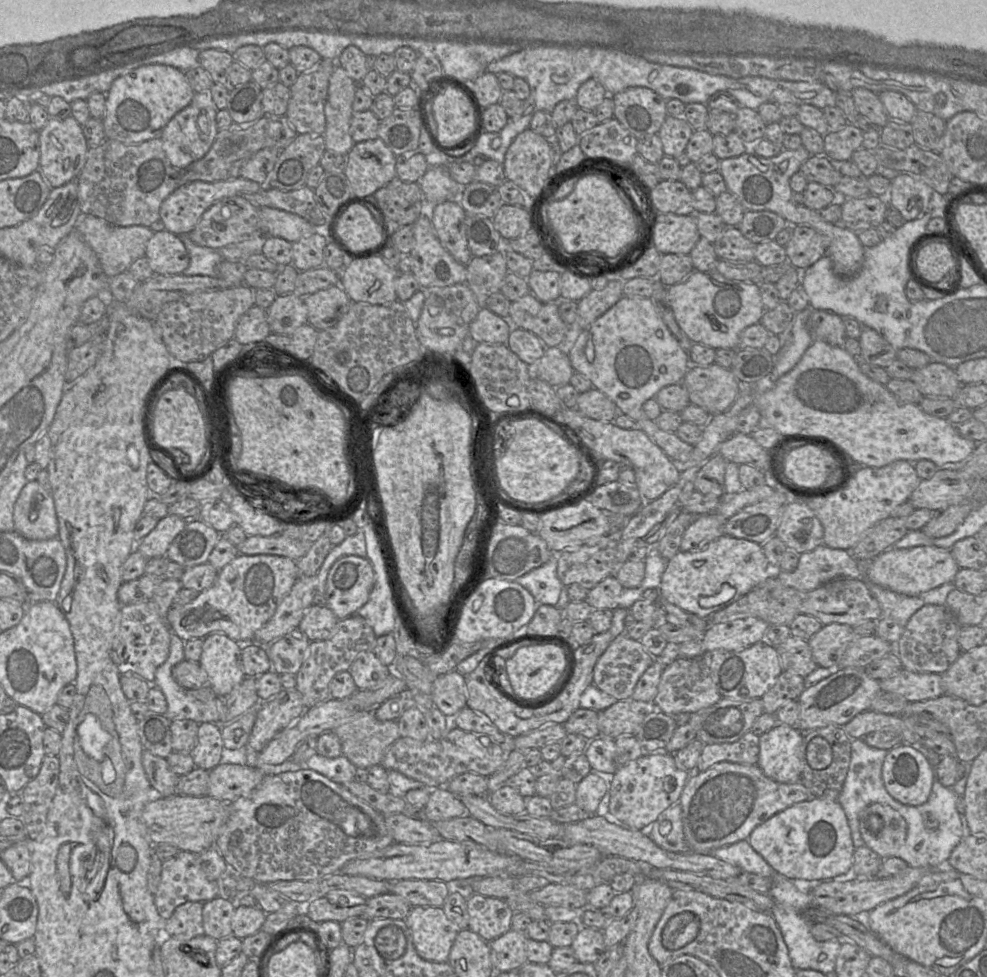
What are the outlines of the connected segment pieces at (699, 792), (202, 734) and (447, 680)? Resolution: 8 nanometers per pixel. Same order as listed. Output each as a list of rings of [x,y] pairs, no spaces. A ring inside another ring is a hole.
[[[718,762],[703,772],[693,772],[679,799],[689,852],[709,854],[717,848],[747,840],[754,828],[775,814],[811,798],[800,781],[793,784],[774,781],[758,765]]]
[[[210,722],[199,724],[196,745],[190,753],[195,767],[211,771],[220,764],[224,747],[221,726]]]
[[[456,670],[438,676],[432,688],[432,703],[449,719],[467,706],[467,685]]]

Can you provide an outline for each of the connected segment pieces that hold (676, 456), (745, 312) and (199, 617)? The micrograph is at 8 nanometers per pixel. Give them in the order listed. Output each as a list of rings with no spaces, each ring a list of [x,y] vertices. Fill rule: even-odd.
[[[622,296],[611,308],[598,317],[587,330],[583,330],[569,351],[569,360],[575,372],[588,378],[593,387],[603,392],[618,407],[618,412],[630,417],[639,429],[655,442],[676,464],[685,464],[694,449],[674,432],[662,430],[654,420],[649,419],[643,411],[643,404],[655,397],[665,386],[682,382],[690,367],[687,350],[668,329],[656,306],[649,297]]]
[[[694,270],[683,281],[667,287],[667,300],[688,340],[713,349],[737,349],[741,333],[761,322],[765,312],[759,284],[728,279],[717,271]]]
[[[237,555],[223,567],[216,582],[188,604],[173,604],[166,622],[184,642],[223,633],[241,644],[254,641],[255,633],[274,615],[299,578],[297,561],[277,555]]]

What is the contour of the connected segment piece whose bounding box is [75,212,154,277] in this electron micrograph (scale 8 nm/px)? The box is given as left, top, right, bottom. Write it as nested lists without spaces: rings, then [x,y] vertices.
[[[82,212],[77,218],[75,230],[94,251],[103,272],[108,277],[126,272],[135,260],[145,257],[147,243],[154,234],[149,227],[142,225],[115,226],[101,218]]]

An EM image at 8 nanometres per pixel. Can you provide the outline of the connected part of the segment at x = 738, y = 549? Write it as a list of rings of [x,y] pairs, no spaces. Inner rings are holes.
[[[722,535],[697,551],[679,551],[667,561],[659,593],[682,610],[708,619],[747,594],[769,574],[771,566],[763,553],[762,544]]]

